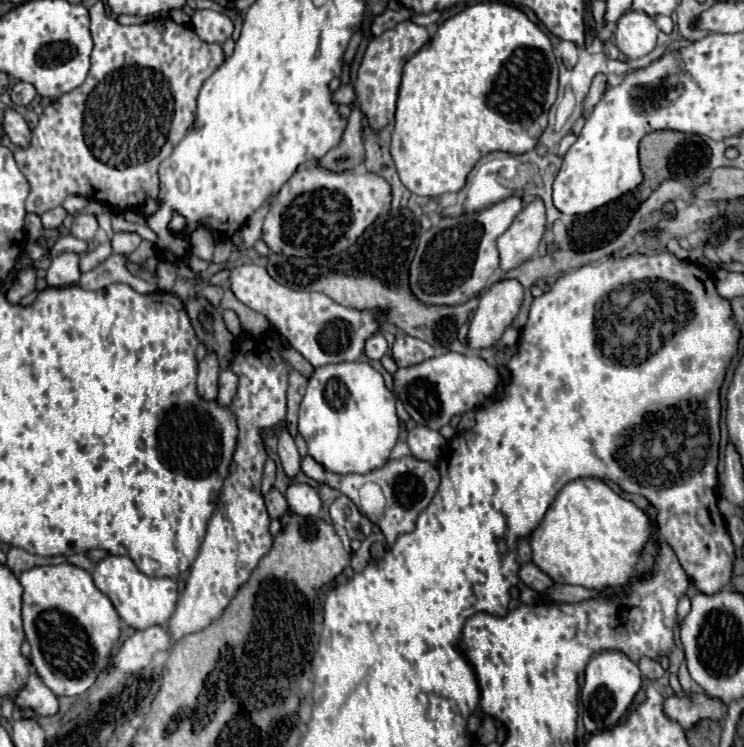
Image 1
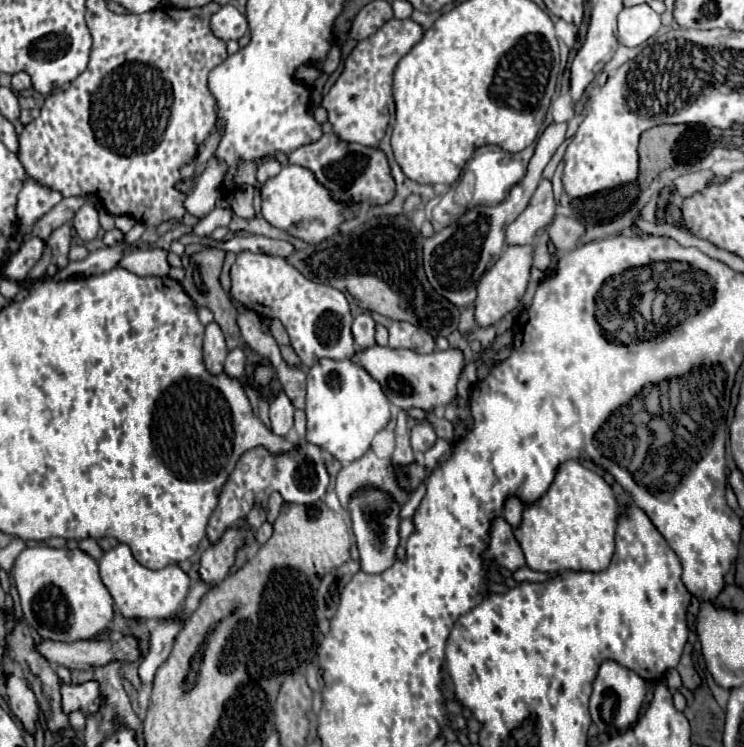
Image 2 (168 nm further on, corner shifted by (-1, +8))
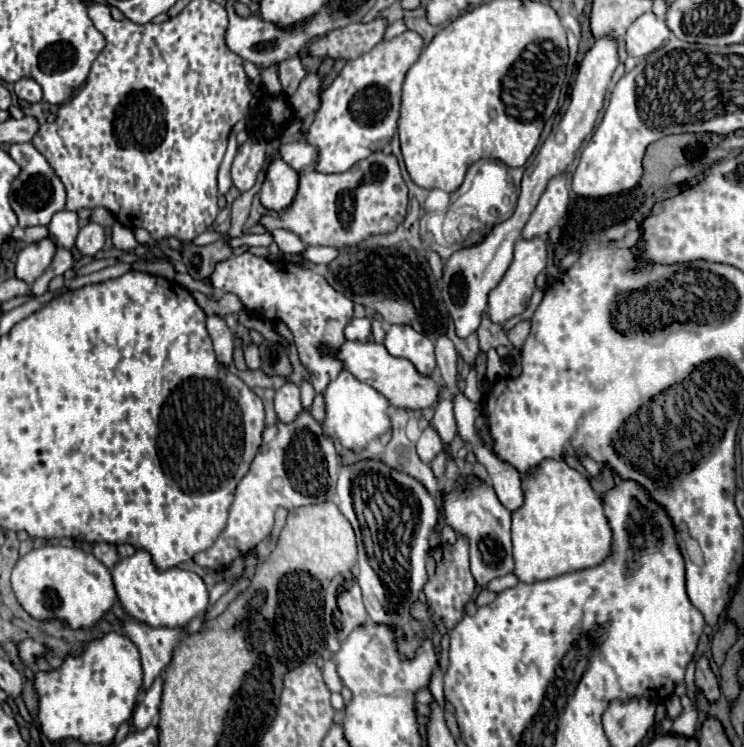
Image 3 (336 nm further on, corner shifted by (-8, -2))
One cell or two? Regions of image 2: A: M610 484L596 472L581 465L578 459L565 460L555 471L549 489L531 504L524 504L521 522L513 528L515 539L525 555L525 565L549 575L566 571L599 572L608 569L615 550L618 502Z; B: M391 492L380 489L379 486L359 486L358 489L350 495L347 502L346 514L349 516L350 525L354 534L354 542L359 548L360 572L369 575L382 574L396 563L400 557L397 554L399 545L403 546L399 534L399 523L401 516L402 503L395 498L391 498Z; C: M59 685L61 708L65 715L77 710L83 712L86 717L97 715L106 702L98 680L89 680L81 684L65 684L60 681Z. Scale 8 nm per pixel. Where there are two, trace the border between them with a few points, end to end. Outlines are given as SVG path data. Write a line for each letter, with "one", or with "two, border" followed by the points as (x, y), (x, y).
A: one
B: one
C: one

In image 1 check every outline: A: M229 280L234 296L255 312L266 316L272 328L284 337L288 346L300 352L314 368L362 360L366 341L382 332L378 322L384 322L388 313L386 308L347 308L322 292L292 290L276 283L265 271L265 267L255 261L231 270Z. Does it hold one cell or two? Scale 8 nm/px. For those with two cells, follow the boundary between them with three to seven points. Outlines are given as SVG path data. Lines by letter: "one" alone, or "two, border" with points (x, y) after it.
A: one

